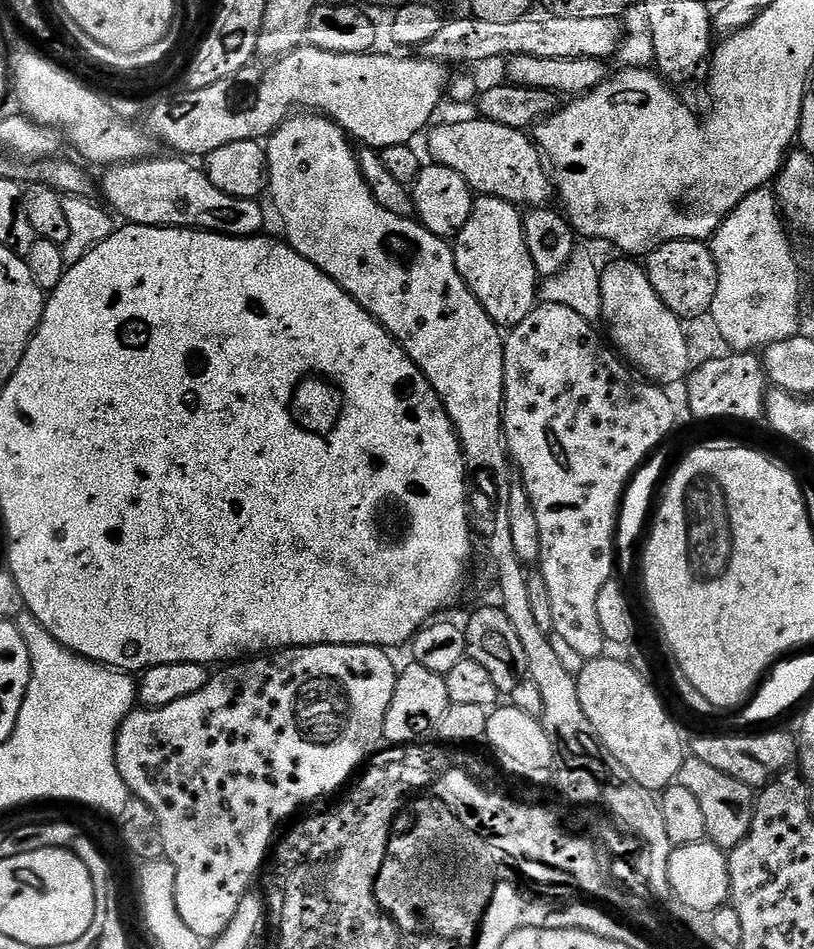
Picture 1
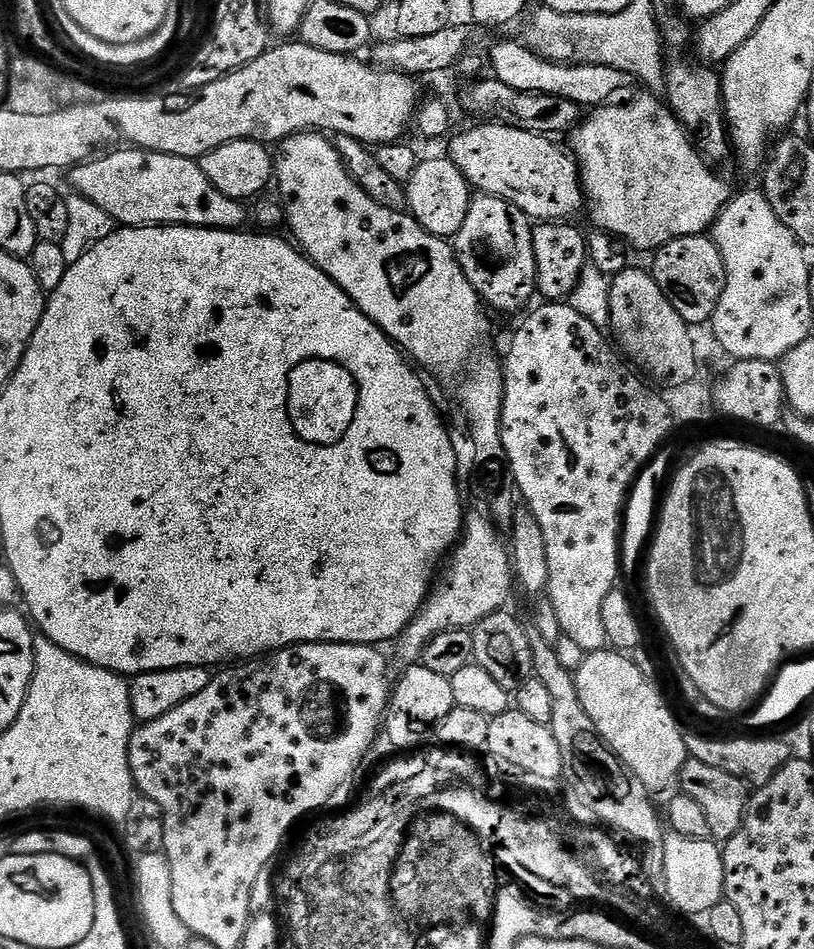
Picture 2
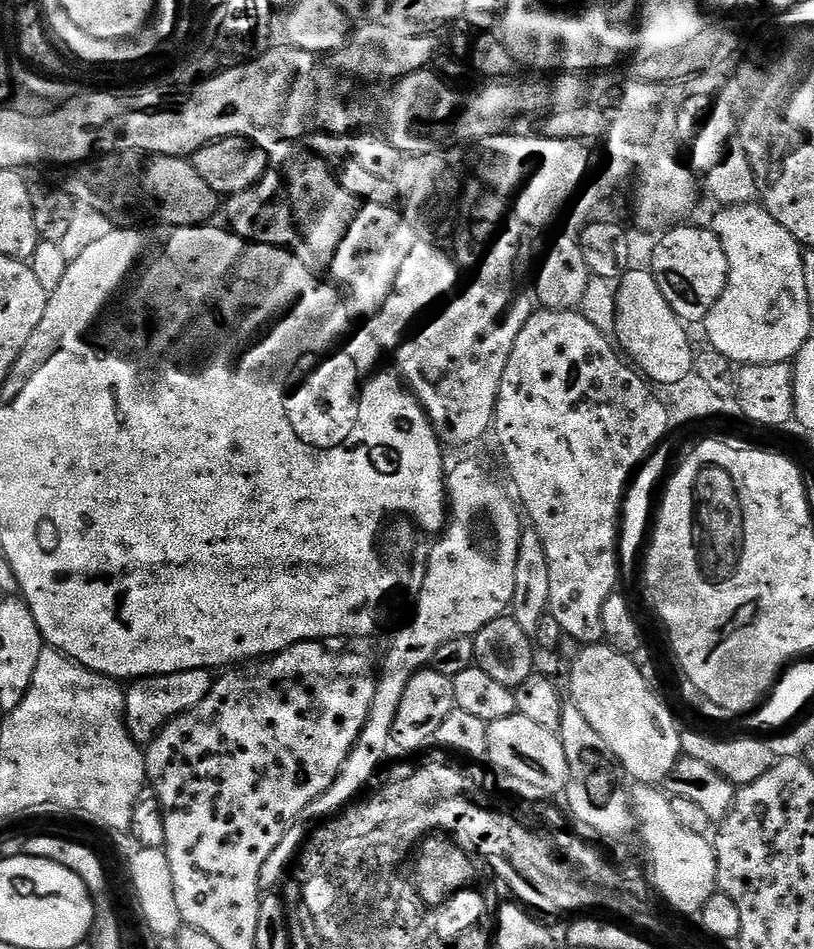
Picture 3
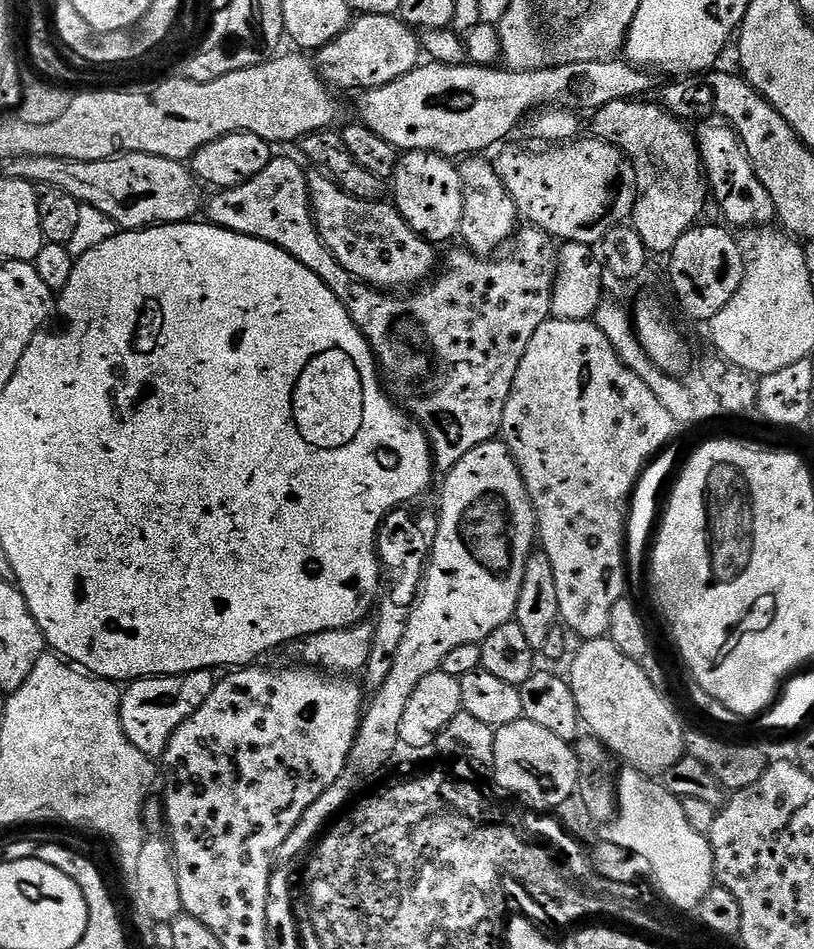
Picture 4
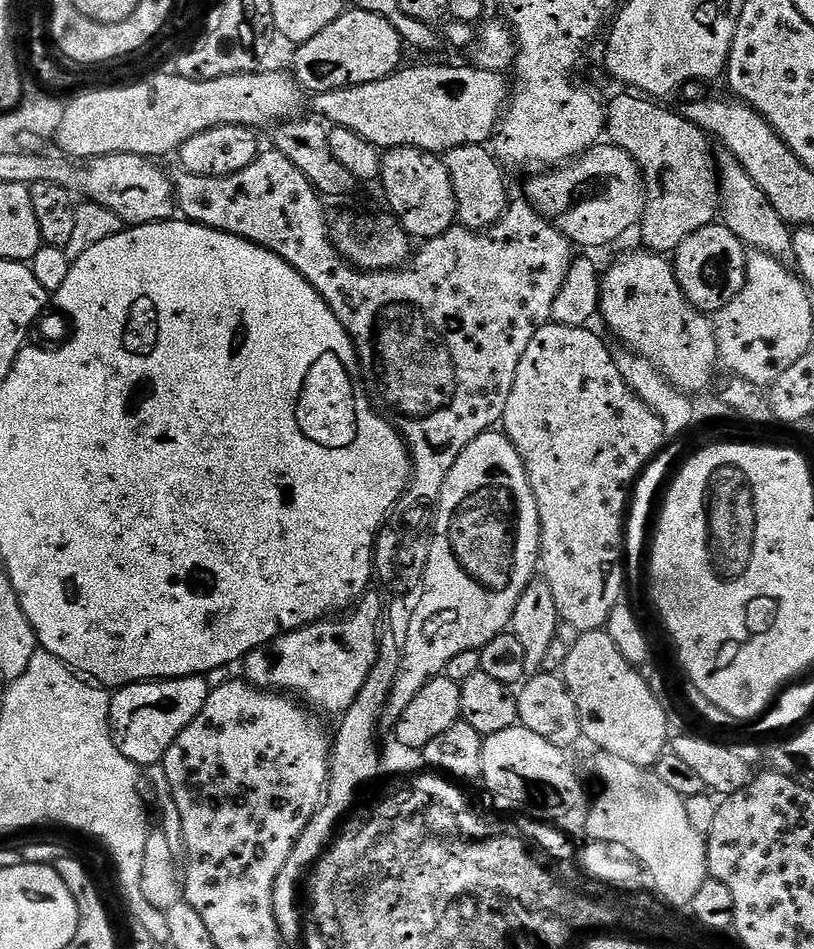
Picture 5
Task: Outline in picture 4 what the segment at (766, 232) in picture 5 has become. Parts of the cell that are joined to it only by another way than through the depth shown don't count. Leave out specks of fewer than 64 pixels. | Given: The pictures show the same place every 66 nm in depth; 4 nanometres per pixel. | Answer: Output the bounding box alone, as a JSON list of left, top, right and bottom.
[694,123,777,230]

